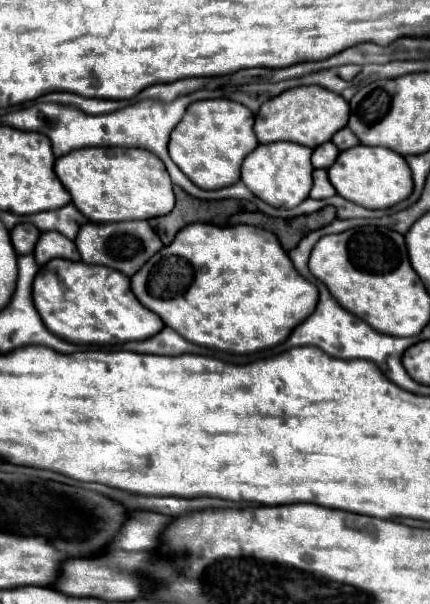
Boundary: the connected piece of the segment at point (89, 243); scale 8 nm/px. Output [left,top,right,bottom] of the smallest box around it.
[76,221,162,277]

